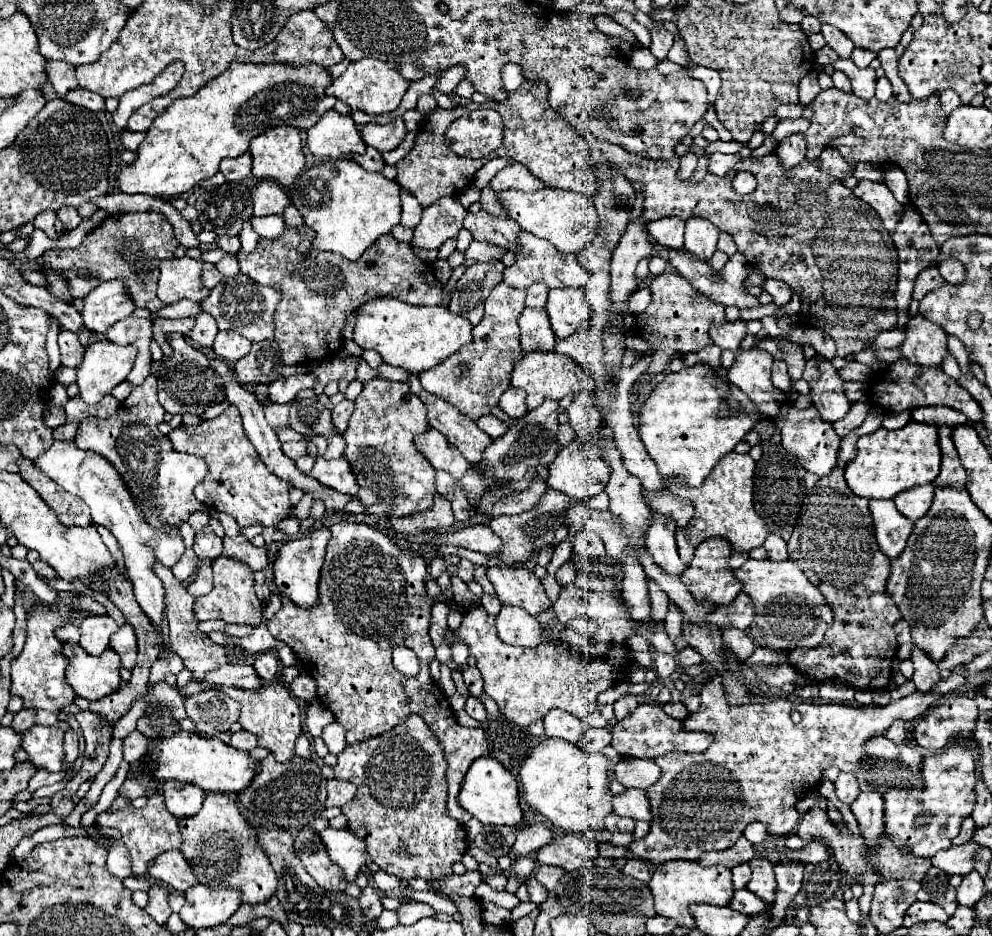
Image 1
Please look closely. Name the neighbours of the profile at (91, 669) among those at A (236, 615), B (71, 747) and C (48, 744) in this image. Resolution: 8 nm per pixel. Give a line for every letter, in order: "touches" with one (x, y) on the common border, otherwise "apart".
A: apart
B: apart
C: apart

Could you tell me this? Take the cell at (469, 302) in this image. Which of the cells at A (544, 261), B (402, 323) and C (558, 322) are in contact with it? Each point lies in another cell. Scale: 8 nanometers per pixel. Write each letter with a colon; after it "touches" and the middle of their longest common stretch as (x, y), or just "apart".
A: touches (501, 273)
B: touches (460, 314)
C: apart

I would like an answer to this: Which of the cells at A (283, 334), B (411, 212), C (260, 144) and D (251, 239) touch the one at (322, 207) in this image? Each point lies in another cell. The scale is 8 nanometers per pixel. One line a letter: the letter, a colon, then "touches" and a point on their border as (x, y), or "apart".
A: touches (339, 253)
B: touches (400, 206)
C: touches (297, 178)
D: apart

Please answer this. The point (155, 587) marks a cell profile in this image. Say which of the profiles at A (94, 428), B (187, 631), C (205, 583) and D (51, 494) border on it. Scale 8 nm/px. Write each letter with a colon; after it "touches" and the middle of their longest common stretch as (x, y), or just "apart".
A: touches (126, 484)
B: touches (161, 581)
C: apart
D: touches (64, 489)

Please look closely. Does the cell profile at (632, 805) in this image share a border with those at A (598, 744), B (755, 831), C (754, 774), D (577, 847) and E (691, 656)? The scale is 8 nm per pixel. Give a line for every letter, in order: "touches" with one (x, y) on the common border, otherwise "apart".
A: apart
B: apart
C: touches (650, 805)
D: apart
E: apart

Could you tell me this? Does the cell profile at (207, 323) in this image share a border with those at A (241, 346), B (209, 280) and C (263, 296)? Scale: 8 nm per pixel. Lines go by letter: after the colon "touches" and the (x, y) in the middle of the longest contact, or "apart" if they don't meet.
A: touches (215, 338)
B: apart
C: touches (213, 317)

